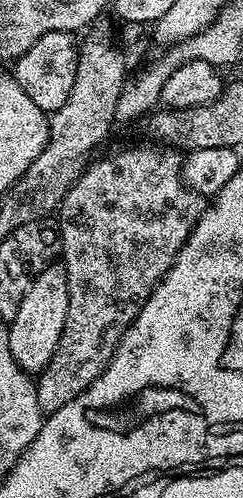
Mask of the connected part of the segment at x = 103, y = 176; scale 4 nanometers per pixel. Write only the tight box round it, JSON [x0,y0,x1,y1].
[35,145,206,413]

